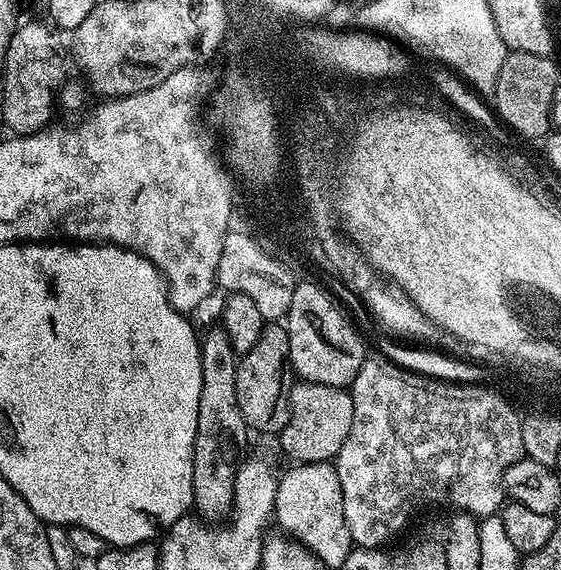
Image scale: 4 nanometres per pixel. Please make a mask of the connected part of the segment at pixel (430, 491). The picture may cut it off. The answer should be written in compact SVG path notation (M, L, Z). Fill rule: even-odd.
M367 357L355 373L351 384L351 394L355 405L355 417L351 421L351 433L347 433L347 441L343 441L343 449L339 449L335 466L339 477L339 489L343 489L343 517L347 521L347 529L351 533L357 547L380 548L392 535L397 535L405 527L405 519L400 513L404 507L412 503L450 503L450 508L461 513L468 513L474 517L495 515L500 512L506 502L505 474L515 461L523 457L523 437L521 436L522 416L500 395L492 391L489 385L474 385L472 382L449 382L446 379L436 379L429 375L422 375L417 371L409 371L392 360L384 357Z

